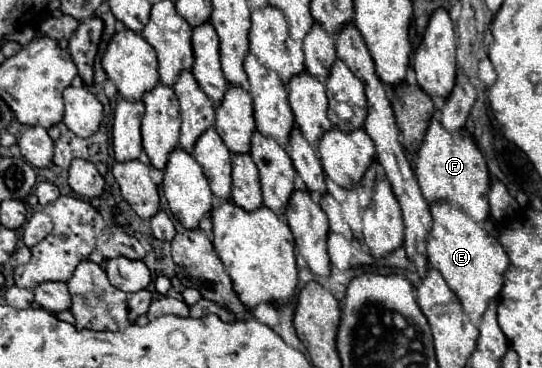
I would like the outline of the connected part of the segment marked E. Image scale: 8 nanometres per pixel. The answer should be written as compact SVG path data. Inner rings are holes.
M433 201L431 203L431 231L427 235L427 261L429 267L441 271L447 285L457 293L465 313L479 325L489 301L493 301L503 285L503 275L509 267L509 257L503 245L481 229L477 223L469 219L459 207L453 207L447 201Z

